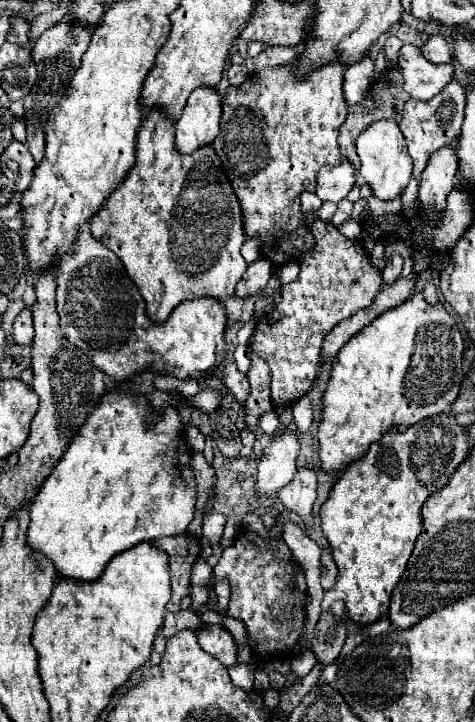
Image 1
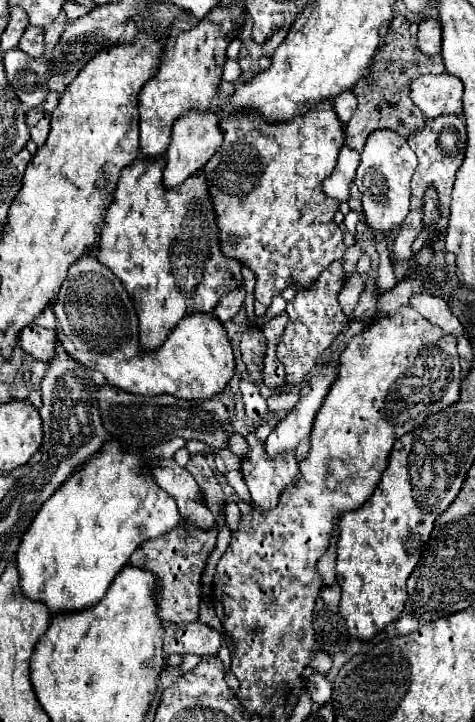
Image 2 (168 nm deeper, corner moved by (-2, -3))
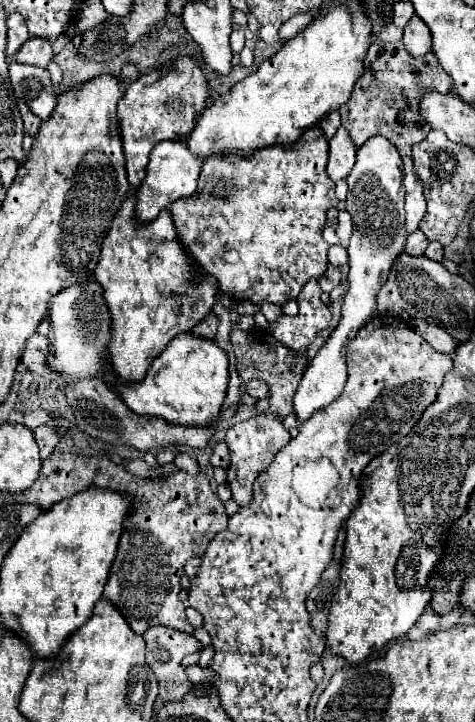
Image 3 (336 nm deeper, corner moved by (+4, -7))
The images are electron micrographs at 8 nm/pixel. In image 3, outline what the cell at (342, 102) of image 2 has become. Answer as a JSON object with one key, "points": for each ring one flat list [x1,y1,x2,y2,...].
{"points":[[332,111,330,115,326,115,322,121,320,121,320,129,330,137,334,137,334,133,340,129,340,113,338,111]]}

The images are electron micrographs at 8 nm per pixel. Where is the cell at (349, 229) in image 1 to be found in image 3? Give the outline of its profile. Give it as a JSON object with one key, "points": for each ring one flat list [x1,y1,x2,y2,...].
{"points":[[318,125,288,145,270,145,248,155,218,153,204,161,198,177,198,189,192,197,182,197,170,205,176,231,200,265,202,275,214,275,220,291,248,299,254,305,266,301,284,305,296,299,302,287,312,277,322,277,328,267,328,243,322,239,326,213,338,205,334,181,326,175,328,139]]}

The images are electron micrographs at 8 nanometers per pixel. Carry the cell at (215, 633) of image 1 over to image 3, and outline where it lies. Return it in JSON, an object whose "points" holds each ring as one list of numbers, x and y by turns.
{"points":[[150,627,150,631,144,633,146,639,146,663,152,667,158,685,160,685,160,697,164,703,168,701,176,701,182,699,182,695,186,695,192,688,192,683,188,680,187,675,182,667,182,659,190,653,200,653,202,651,202,643,190,635,190,633,182,633,182,631,174,631,170,627]]}

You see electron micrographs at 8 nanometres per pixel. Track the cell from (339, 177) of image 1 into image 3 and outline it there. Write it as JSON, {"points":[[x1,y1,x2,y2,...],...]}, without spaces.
{"points":[[342,127,336,131,336,135,328,143,330,143,330,159,328,159,326,173,330,175,332,181,346,179,356,163,356,147,350,135,346,135,346,129]]}

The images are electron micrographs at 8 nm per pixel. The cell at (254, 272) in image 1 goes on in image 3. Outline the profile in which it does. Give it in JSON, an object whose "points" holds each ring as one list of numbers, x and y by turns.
{"points":[[210,313,206,315,194,329,194,335,200,335,200,337,214,337,216,331,218,331,218,315,216,313]]}

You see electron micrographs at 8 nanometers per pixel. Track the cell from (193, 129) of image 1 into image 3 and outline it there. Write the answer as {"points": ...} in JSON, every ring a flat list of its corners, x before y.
{"points":[[164,139,162,143,158,143,146,167,146,179,136,191,136,217,140,221,152,221,158,217,162,209,174,203,174,199,192,195,196,191,196,183,200,177,200,167,202,167,200,155,194,155,184,139]]}

